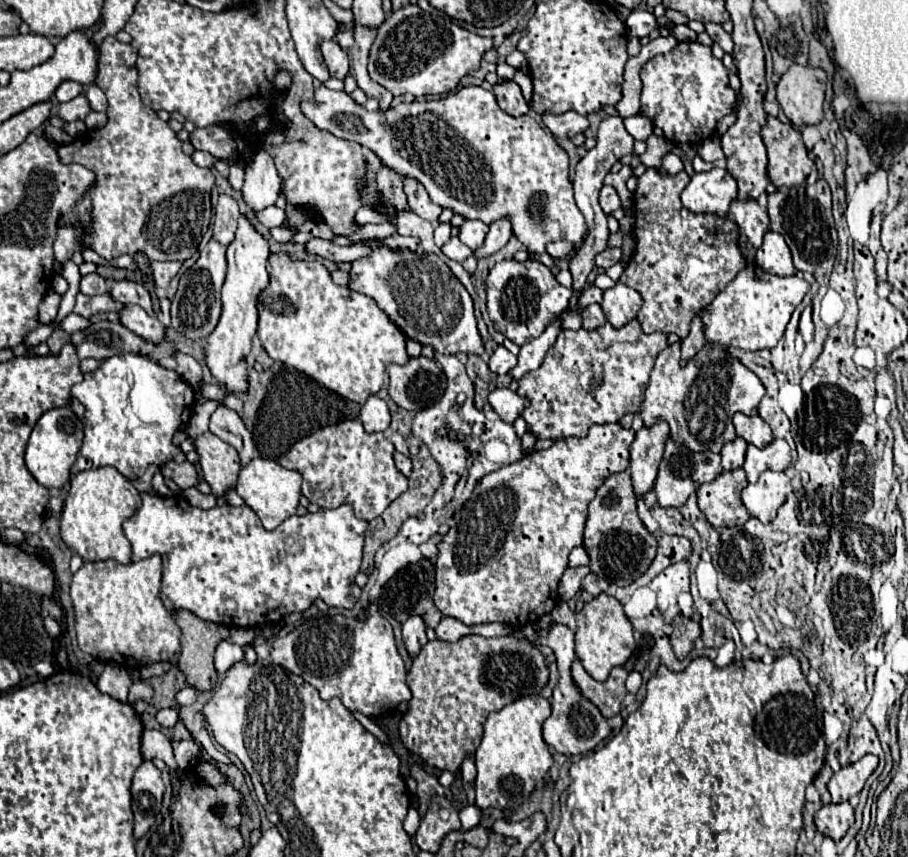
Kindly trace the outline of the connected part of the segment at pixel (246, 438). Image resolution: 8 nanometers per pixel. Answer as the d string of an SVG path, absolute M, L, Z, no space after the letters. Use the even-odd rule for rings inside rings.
M219 405L217 411L211 415L209 431L237 449L241 457L241 465L247 465L258 454L255 443L253 443L253 435L245 427L243 419L237 415L237 411L225 405Z

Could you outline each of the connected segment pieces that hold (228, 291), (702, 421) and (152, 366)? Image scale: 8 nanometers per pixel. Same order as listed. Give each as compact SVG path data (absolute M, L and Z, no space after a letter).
M241 215L235 241L227 247L227 279L221 289L223 313L215 331L205 339L207 365L211 373L225 385L227 393L239 393L247 389L245 357L251 349L251 339L257 331L257 297L269 283L267 271L265 271L267 257L269 257L267 241Z
M677 341L657 357L639 417L643 419L643 427L665 421L675 445L685 445L693 453L721 453L721 447L735 439L733 415L755 413L763 395L765 387L761 379L739 359L733 359L725 347L707 343L695 357L681 365L681 341Z
M129 353L105 359L97 371L87 373L81 383L73 385L71 397L79 399L81 405L85 407L85 415L83 415L85 439L83 439L81 455L93 461L95 467L103 467L103 465L115 467L119 473L123 473L131 481L141 477L149 465L163 465L181 453L181 449L173 443L173 437L181 429L181 425L183 429L187 427L195 407L193 387L185 383L175 371L159 367L147 357L137 357Z

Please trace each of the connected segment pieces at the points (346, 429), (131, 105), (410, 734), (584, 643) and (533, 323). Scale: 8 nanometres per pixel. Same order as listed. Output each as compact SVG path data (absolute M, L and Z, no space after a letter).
M347 419L301 439L279 463L303 475L303 495L313 505L333 509L349 503L359 519L371 521L407 489L407 477L393 465L393 451L393 443L383 433L365 433L359 419Z
M105 37L105 39L103 39L101 49L99 49L99 75L97 75L95 83L97 83L99 89L103 89L103 93L105 93L105 97L107 97L107 101L109 101L109 107L107 107L107 117L109 117L109 121L107 121L105 127L101 127L101 133L99 133L97 139L95 139L95 137L91 137L91 139L79 137L79 139L75 139L75 141L69 143L69 145L61 145L57 151L59 151L61 161L65 161L65 163L71 163L71 161L73 161L73 163L81 163L81 165L85 165L85 167L89 167L89 169L93 169L93 171L97 173L97 183L95 183L93 189L91 189L91 197L93 197L93 227L83 231L83 243L85 243L85 245L89 245L93 251L97 251L101 257L105 257L105 259L109 259L109 261L113 261L115 257L119 257L119 255L123 255L123 253L135 255L137 251L145 253L151 261L185 261L185 259L189 259L189 257L197 251L197 245L199 245L201 235L203 235L203 233L201 233L201 227L203 227L203 225L209 225L209 219L211 219L211 199L209 199L209 193L211 193L211 189L213 189L213 185L215 185L215 175L213 175L211 169L201 169L201 167L197 167L197 165L191 161L191 157L185 155L185 153L181 151L181 141L177 139L175 131L173 131L165 121L161 121L161 119L155 115L153 109L149 109L149 107L143 105L143 101L141 101L139 93L137 93L137 67L135 67L135 59L137 59L137 49L135 49L135 47L131 47L131 45L127 45L127 43L119 43L115 37Z
M465 635L453 643L427 641L407 675L413 699L399 725L401 741L427 765L457 773L465 757L475 757L487 715L521 697L539 695L547 681L549 667L537 645L515 635L495 639Z
M601 593L593 601L585 603L585 607L579 613L569 613L567 603L561 601L553 609L551 617L557 623L565 623L575 633L577 659L581 661L585 671L595 681L605 681L605 677L609 677L611 669L625 665L625 661L631 657L637 648L637 642L633 637L633 627L631 627L627 615L623 613L621 603L607 593Z
M515 259L499 261L489 271L485 287L487 287L487 313L495 329L519 347L545 331L549 321L553 321L553 317L565 309L571 293L571 289L561 287L551 269L537 259L527 259L525 263L519 263Z

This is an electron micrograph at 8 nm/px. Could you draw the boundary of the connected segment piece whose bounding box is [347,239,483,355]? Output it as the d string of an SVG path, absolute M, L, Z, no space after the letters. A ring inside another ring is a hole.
M371 239L369 243L371 255L351 263L349 289L375 299L379 309L385 311L391 323L395 323L407 335L407 339L413 339L421 345L431 345L443 355L455 355L459 351L475 355L483 353L473 301L461 281L453 277L449 267L443 265L443 271L439 271L433 261L423 263L413 251L393 251L379 243L379 239Z

